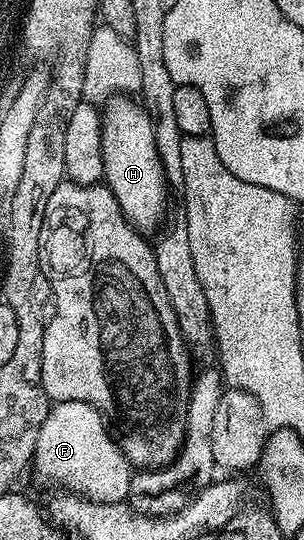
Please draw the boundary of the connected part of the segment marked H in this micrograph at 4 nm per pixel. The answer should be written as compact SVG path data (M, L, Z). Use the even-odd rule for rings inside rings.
M116 96L102 107L101 148L103 149L103 176L123 213L140 232L158 231L168 213L169 187L159 162L153 123L134 97Z

